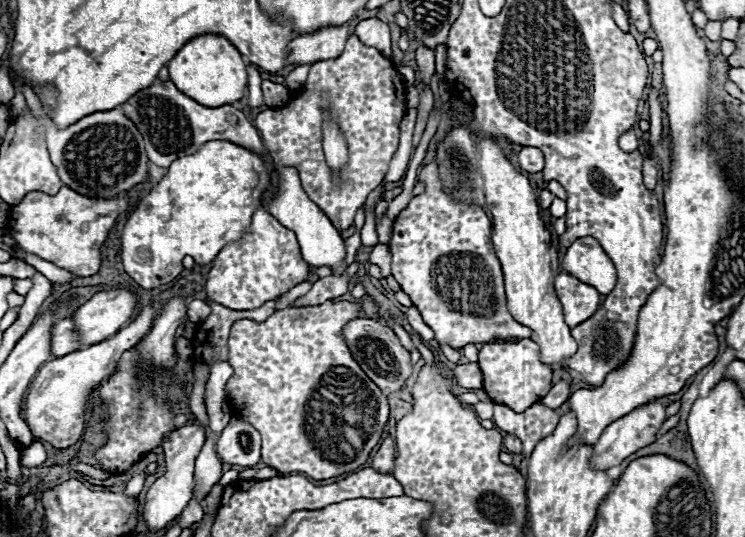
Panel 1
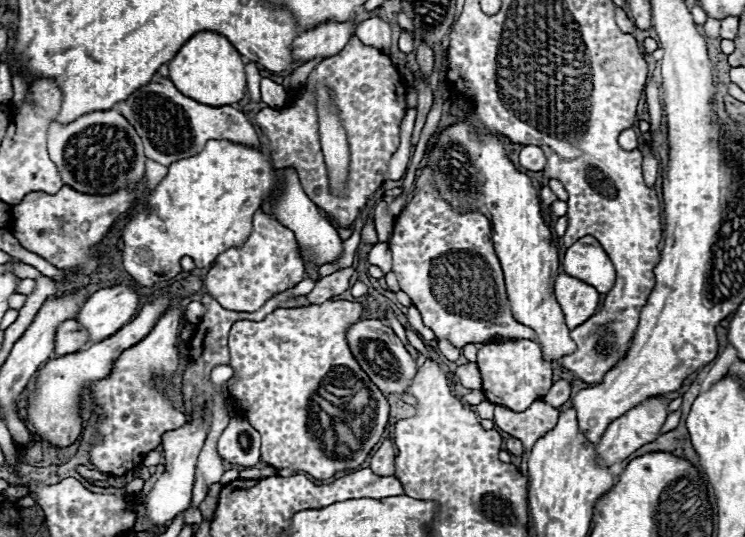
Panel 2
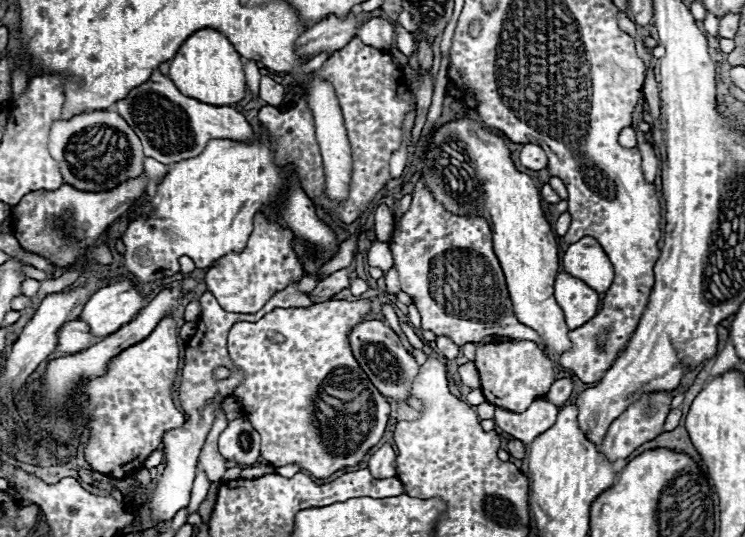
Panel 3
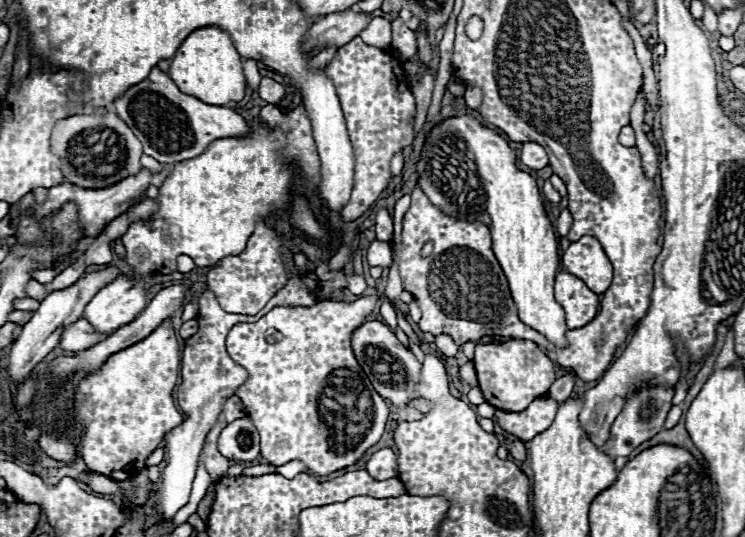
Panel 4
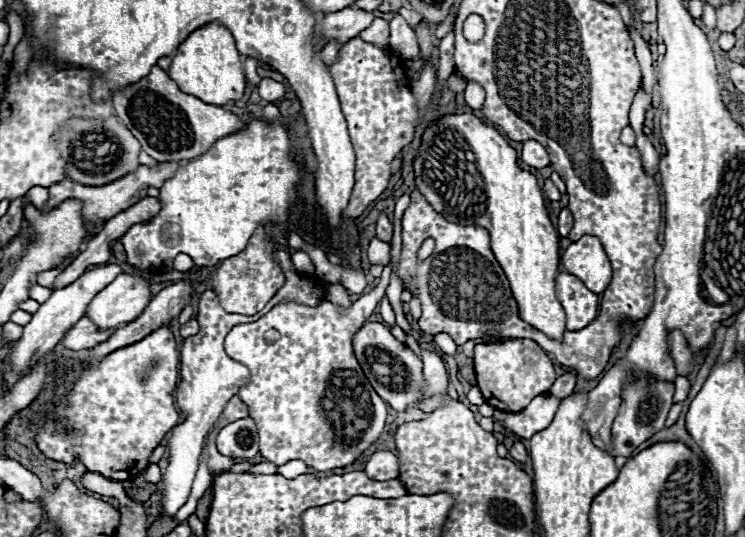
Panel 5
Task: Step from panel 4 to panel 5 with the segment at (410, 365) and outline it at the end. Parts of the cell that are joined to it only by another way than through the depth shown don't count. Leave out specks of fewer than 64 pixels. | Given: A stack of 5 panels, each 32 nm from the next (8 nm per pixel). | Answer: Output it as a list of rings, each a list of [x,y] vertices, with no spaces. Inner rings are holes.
[[[366,322],[352,340],[356,358],[366,374],[366,378],[370,380],[370,384],[374,386],[374,390],[398,412],[414,406],[414,402],[418,402],[422,398],[420,388],[424,386],[424,378],[422,378],[422,362],[418,360],[418,356],[406,348],[402,342],[398,342],[390,328],[380,324],[380,322]]]

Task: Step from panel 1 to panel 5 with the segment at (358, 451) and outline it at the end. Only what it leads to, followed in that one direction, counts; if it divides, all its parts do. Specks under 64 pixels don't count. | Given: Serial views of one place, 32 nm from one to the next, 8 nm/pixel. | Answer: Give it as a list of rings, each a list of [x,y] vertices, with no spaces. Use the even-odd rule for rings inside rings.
[[[390,263],[382,272],[382,282],[370,294],[362,294],[348,308],[340,308],[328,300],[324,300],[320,306],[282,302],[260,320],[238,324],[228,332],[224,344],[228,356],[250,370],[250,382],[238,390],[238,396],[248,406],[250,418],[258,426],[260,454],[268,462],[282,466],[290,460],[302,460],[314,472],[330,472],[354,464],[354,460],[380,438],[386,424],[388,406],[366,380],[354,356],[352,338],[382,300],[391,272]]]

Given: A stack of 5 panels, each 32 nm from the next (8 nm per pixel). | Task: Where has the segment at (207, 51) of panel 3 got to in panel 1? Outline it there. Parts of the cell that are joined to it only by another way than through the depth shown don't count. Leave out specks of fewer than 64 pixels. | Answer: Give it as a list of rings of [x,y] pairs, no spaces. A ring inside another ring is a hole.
[[[204,34],[190,40],[168,62],[168,70],[170,70],[170,80],[178,86],[180,92],[184,92],[192,100],[208,108],[218,108],[224,104],[238,102],[248,86],[248,74],[242,54],[224,36]]]

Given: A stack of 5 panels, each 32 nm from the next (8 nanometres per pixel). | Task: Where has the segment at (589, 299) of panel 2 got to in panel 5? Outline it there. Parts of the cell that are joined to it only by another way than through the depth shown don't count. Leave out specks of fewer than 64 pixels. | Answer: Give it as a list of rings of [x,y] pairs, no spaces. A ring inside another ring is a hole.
[[[558,274],[556,296],[566,310],[568,330],[582,330],[598,314],[598,294],[590,292],[584,282],[572,274]]]

